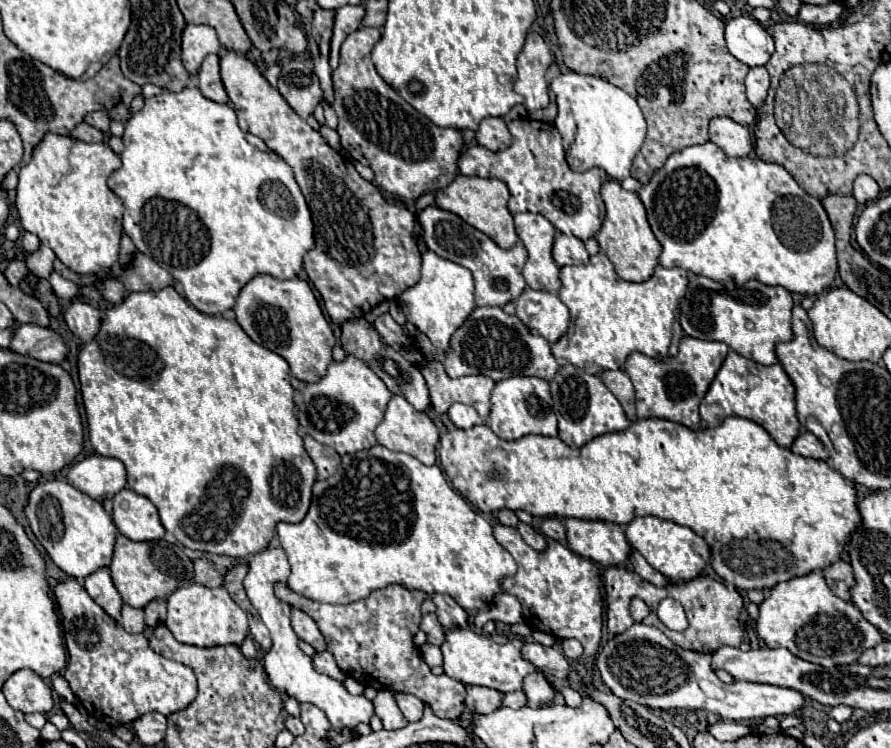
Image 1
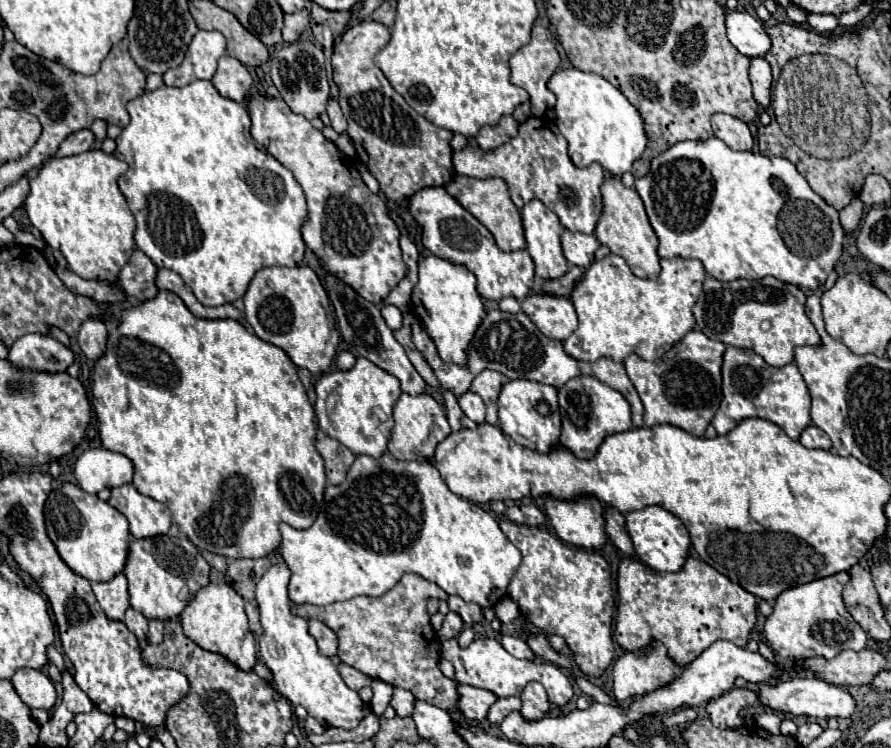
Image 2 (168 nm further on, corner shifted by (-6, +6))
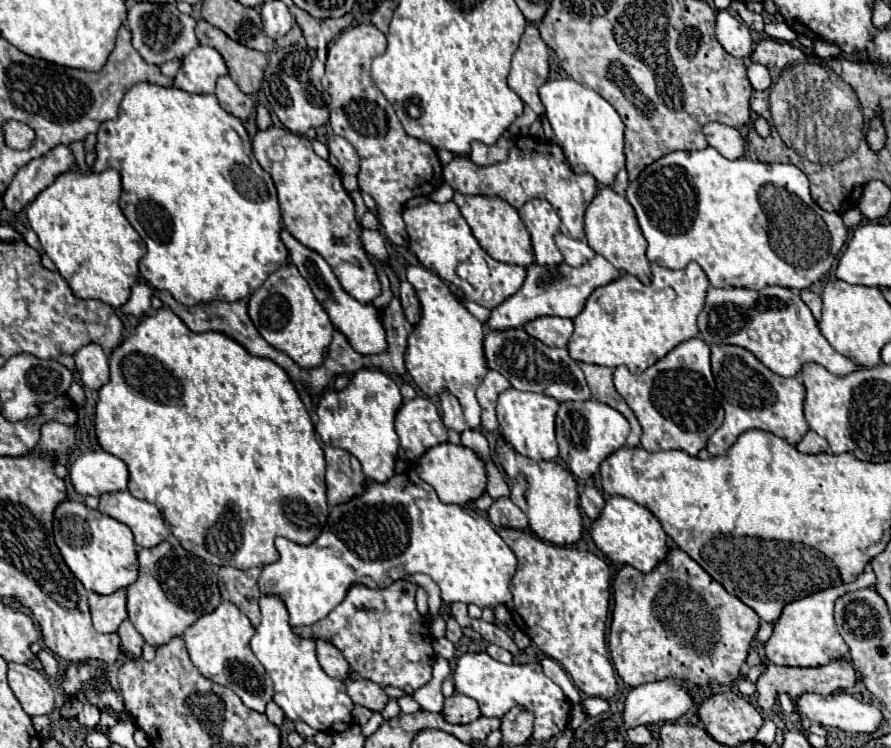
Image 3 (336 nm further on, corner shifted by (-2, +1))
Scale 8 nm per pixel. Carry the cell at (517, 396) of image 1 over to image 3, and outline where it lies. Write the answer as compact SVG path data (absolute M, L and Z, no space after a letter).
M509 387L497 399L497 419L499 429L505 441L517 449L517 453L535 459L535 461L555 461L559 455L559 447L555 441L555 413L559 403L553 397L543 393L527 393Z

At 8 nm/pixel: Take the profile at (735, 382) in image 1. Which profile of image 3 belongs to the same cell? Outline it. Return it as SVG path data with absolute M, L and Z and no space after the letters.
M711 345L711 367L717 389L725 397L725 421L707 441L711 455L723 455L727 447L747 429L771 431L791 445L801 441L807 431L803 415L805 387L799 377L775 375L751 351L735 345Z

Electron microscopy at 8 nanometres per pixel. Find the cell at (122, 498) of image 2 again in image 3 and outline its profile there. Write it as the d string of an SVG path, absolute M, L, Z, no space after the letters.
M129 491L101 495L99 511L125 523L133 531L137 547L155 547L171 535L161 511L149 501L135 499Z

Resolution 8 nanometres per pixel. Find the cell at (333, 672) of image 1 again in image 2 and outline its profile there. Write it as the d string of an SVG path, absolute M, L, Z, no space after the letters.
M339 664L339 672L341 672L345 684L347 684L351 690L355 690L355 692L359 692L359 690L365 688L365 686L371 686L371 682L373 682L373 678L365 676L363 672L359 672L359 670L355 670L355 668L347 666L347 664Z

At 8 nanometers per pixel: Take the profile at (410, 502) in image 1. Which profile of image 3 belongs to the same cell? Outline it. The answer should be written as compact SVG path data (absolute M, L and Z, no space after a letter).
M415 471L395 473L389 481L365 481L365 491L357 497L351 497L345 503L331 507L329 519L321 529L319 537L309 545L293 543L285 537L275 539L279 561L263 567L259 577L261 593L273 593L283 599L289 609L289 625L313 625L333 611L347 595L349 587L361 583L371 589L389 587L393 581L401 581L407 575L425 573L441 589L441 599L445 603L473 603L477 607L493 609L499 603L509 603L509 581L515 573L517 557L507 547L507 543L497 535L491 521L483 515L463 509L461 505L441 503L435 489L421 481Z

